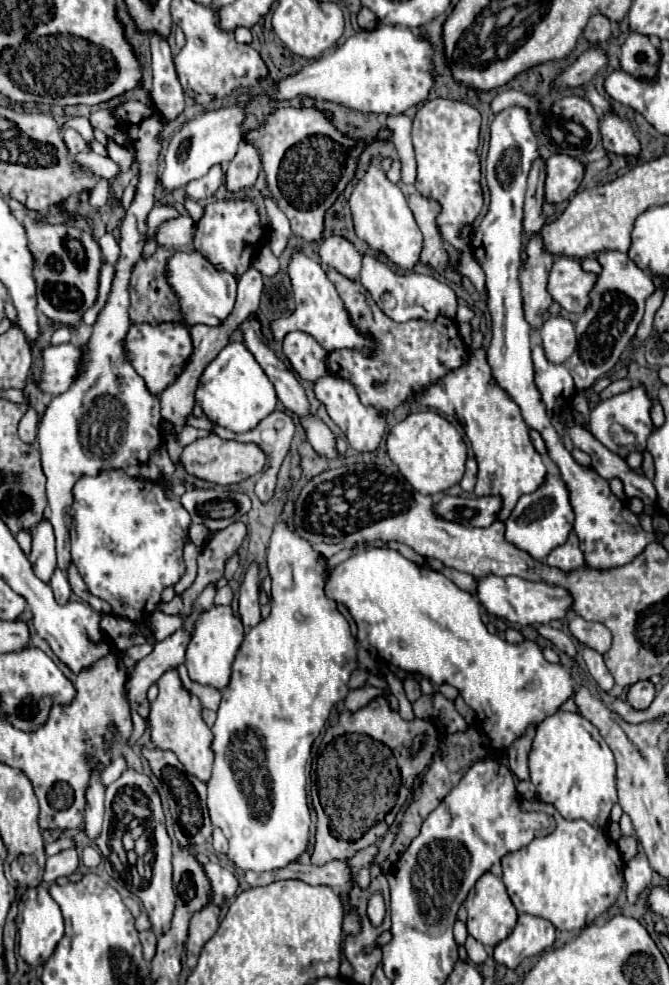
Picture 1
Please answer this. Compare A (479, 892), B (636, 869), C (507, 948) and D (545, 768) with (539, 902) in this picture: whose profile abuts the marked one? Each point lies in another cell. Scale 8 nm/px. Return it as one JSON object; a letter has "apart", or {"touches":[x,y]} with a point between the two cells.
{"A":{"touches":[508,896]},"B":{"touches":[623,878]},"C":{"touches":[541,917]},"D":{"touches":[571,819]}}

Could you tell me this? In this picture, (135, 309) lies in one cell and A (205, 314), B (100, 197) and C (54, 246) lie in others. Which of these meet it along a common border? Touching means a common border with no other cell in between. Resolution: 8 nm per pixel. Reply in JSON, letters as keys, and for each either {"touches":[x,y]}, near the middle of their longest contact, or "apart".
{"A":{"touches":[174,289]},"B":"apart","C":"apart"}

